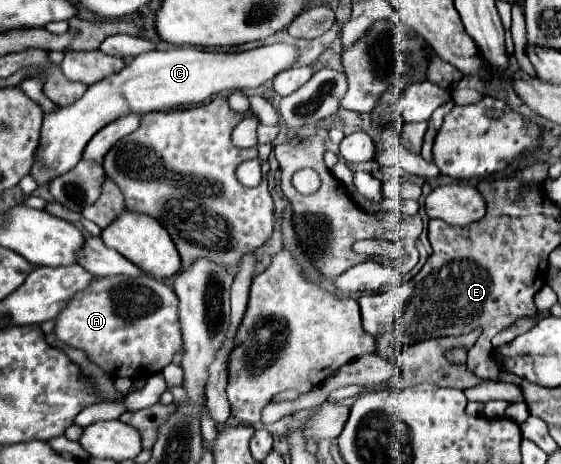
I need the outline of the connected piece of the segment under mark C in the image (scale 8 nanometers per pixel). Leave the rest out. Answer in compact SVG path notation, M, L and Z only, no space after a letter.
M286 43L264 45L264 47L256 47L256 49L242 51L242 53L212 53L212 51L202 51L202 49L196 49L196 47L194 49L192 47L178 47L178 49L170 49L170 51L142 53L138 57L134 57L132 63L128 63L120 73L110 75L108 79L90 85L88 91L84 93L84 97L78 99L76 103L72 103L68 107L60 107L58 111L54 111L50 115L44 115L40 145L38 145L38 151L36 151L36 157L34 157L34 165L30 169L30 177L38 185L48 185L52 179L68 173L80 161L86 143L104 125L108 125L110 121L120 119L128 111L134 111L134 113L170 111L170 109L180 109L180 107L202 105L210 95L216 95L216 93L222 93L222 91L232 93L232 91L260 87L262 83L266 83L268 79L278 75L280 71L292 67L296 63L296 57L298 57L298 51L292 45L286 45Z

